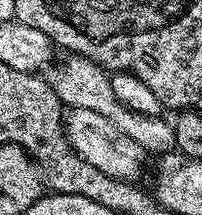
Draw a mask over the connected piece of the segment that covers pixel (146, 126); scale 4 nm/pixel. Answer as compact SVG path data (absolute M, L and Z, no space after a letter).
M75 52L69 53L60 63L58 62L51 67L52 75L47 75L46 81L65 107L90 108L90 112L98 112L99 115L106 116L106 120L110 120L110 124L114 124L118 132L126 132L126 136L130 136L130 140L134 140L134 144L138 144L149 155L159 156L176 150L172 122L166 120L167 117L164 116L159 118L142 116L123 106L114 96L112 79L109 71L103 66Z

